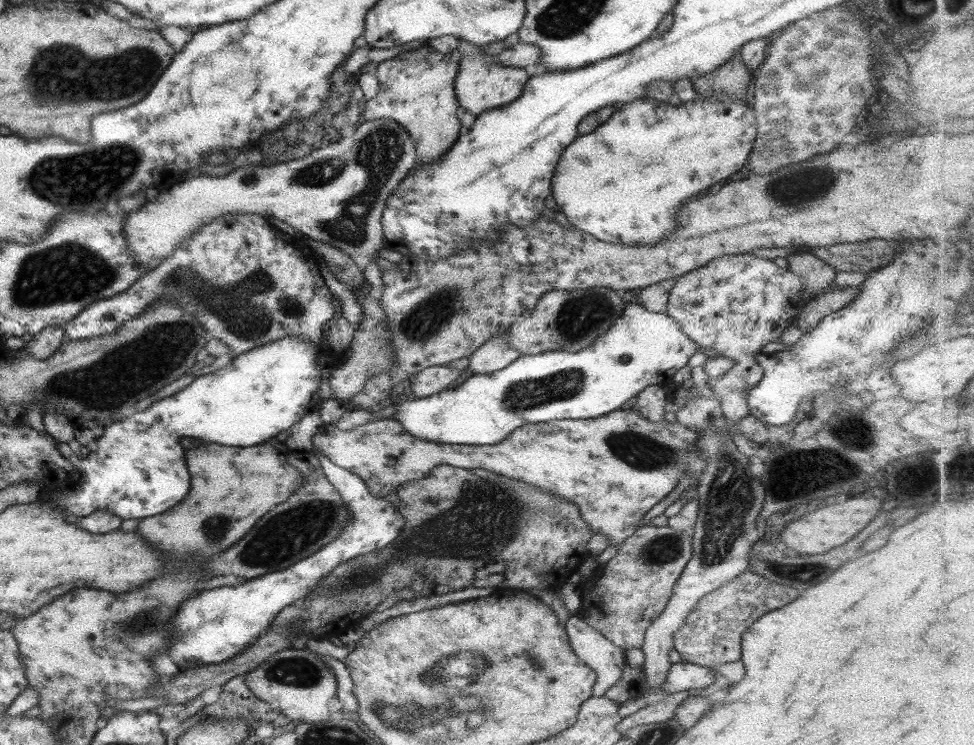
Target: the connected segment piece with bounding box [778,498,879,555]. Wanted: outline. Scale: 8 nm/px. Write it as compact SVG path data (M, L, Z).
M849 498L845 502L831 504L831 506L815 510L815 512L803 514L799 520L791 522L787 528L778 532L778 540L781 540L787 548L791 548L801 555L823 554L823 552L851 540L861 528L865 528L869 524L869 520L877 512L879 512L879 500L875 500L875 498Z

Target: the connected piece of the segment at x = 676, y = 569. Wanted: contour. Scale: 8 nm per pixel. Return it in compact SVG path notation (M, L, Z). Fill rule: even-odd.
M667 525L637 527L619 544L611 560L601 565L599 578L589 593L582 595L575 615L621 650L640 648L645 629L662 614L675 581L691 558L692 534L693 527L683 531L675 531Z

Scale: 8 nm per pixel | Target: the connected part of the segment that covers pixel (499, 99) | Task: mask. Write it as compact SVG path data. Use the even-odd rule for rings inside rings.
M459 40L457 50L460 53L458 61L458 71L454 78L455 98L458 106L471 116L477 116L486 110L499 109L508 102L513 102L519 98L523 90L529 71L526 69L513 68L509 66L499 66L493 56L483 53L484 46L467 44L465 40Z

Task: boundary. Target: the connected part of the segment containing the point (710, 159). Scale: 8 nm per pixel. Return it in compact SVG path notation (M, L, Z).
M723 93L707 99L697 96L691 101L680 101L675 106L669 106L667 102L643 96L619 104L603 124L585 136L578 135L563 149L551 180L551 195L556 208L567 216L571 226L599 238L601 242L643 246L673 232L675 222L671 216L681 206L681 202L685 202L685 198L710 184L723 182L729 174L739 172L747 163L747 155L754 146L755 137L753 109L743 99L727 98Z

